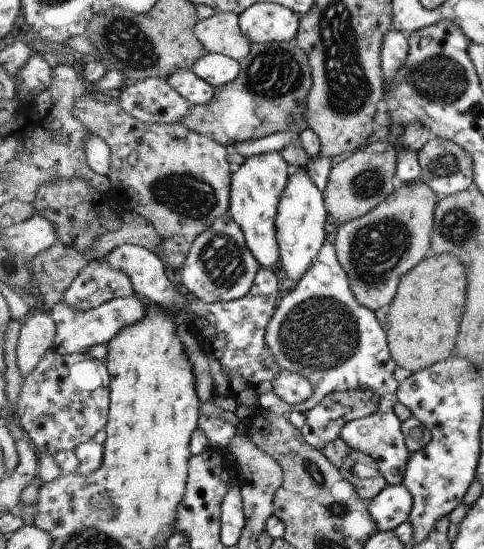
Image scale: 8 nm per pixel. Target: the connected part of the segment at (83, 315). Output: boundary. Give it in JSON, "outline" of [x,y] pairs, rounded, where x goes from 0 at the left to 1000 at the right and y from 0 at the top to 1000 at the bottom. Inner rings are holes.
{"outline":[[[285,539],[242,543],[209,559],[186,565],[151,561],[136,550],[126,550],[120,557],[110,559],[103,568],[120,592],[116,638],[128,647],[155,643],[184,645],[196,630],[225,628],[258,597],[295,585],[308,566],[304,559]]]}

